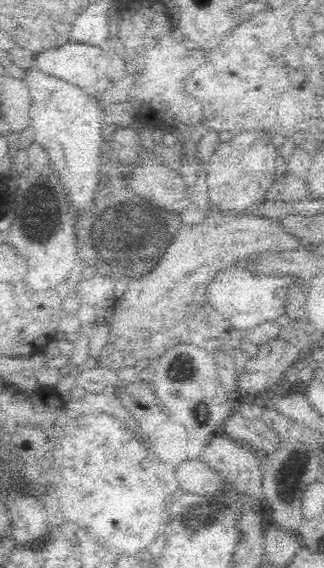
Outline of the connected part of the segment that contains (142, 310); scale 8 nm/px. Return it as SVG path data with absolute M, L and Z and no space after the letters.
M211 205L208 215L198 225L180 225L158 263L138 279L130 281L126 293L118 297L112 333L96 359L97 365L125 374L132 372L136 363L158 359L166 349L186 343L188 329L182 323L184 309L190 303L204 301L206 283L218 269L224 269L254 251L256 254L283 252L298 245L299 241L282 227L279 220L250 213L222 212L216 205Z

